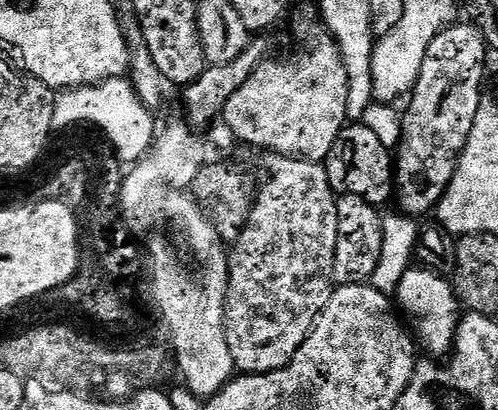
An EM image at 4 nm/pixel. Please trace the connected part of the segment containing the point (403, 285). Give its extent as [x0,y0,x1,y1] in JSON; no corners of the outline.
[393,266,461,357]

